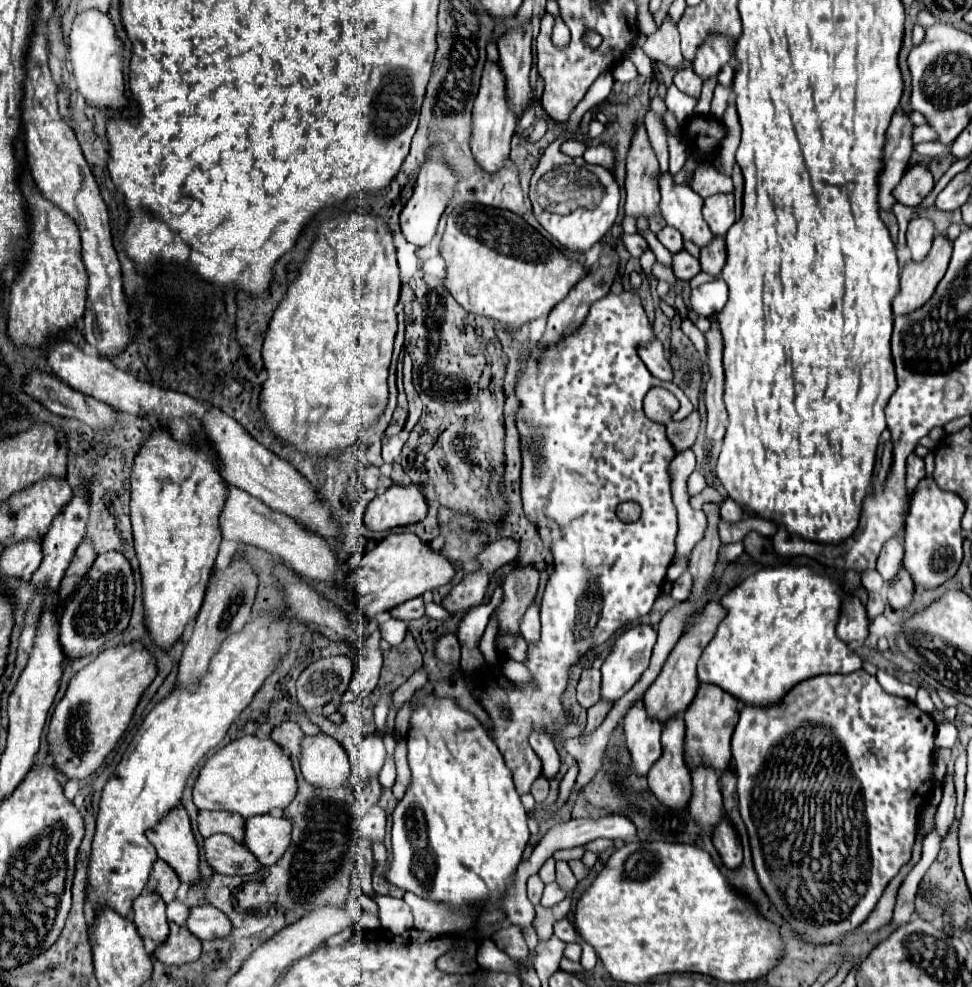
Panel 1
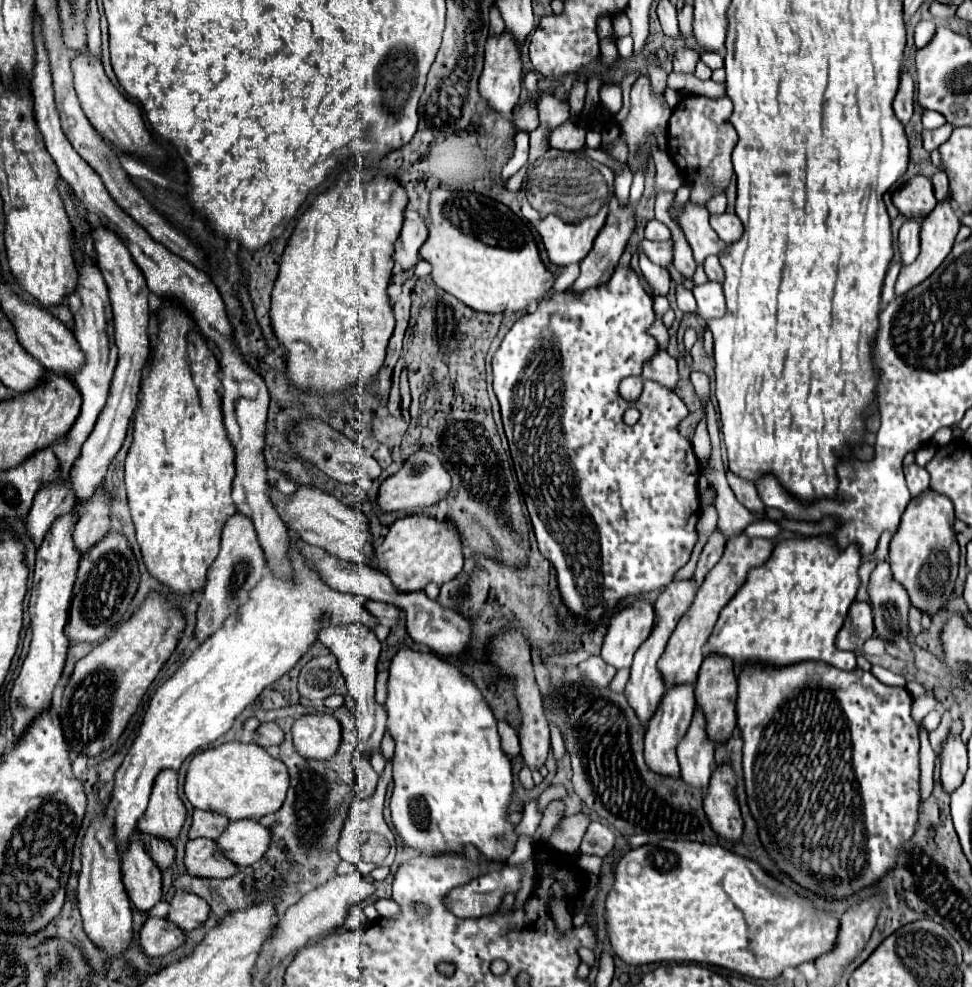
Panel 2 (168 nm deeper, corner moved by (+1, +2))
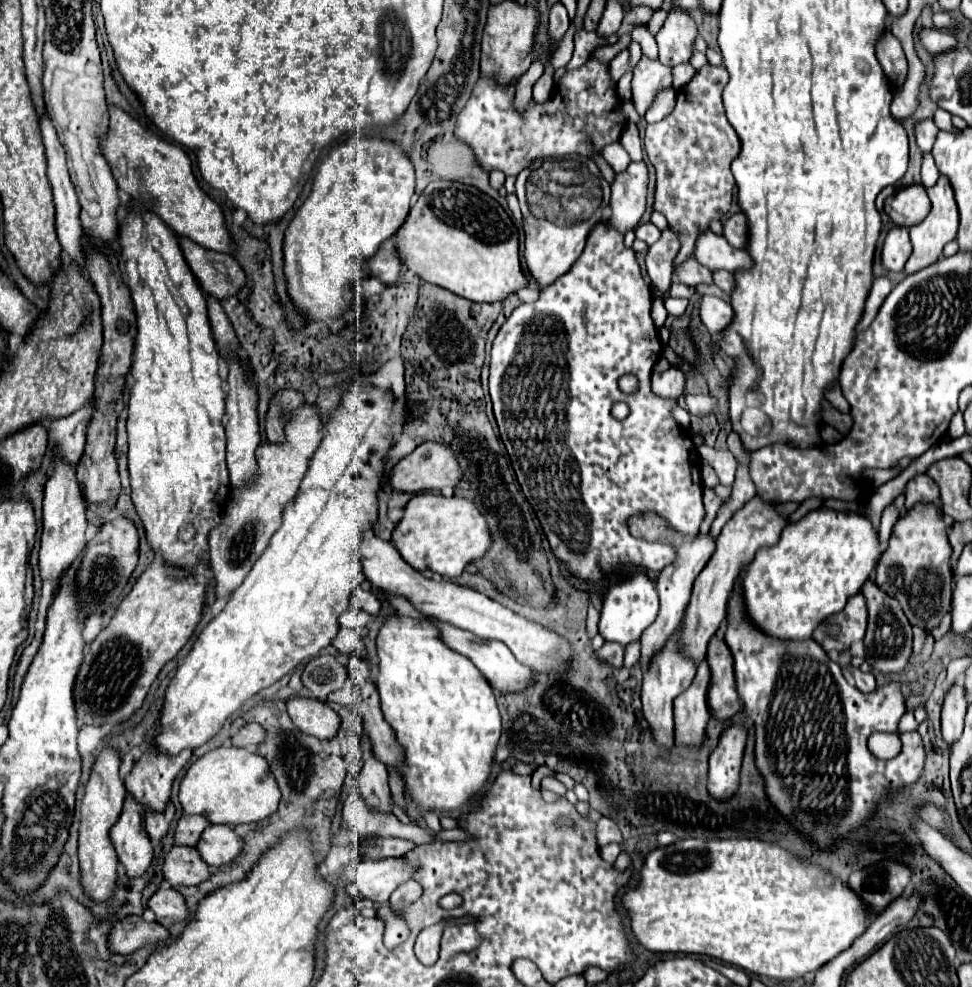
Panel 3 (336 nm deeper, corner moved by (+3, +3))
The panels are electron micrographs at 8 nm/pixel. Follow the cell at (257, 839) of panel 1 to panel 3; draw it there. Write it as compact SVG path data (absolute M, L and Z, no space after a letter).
M211 824L205 828L197 844L197 850L211 868L219 868L223 864L233 862L233 858L241 854L243 846L245 846L245 840L231 826Z

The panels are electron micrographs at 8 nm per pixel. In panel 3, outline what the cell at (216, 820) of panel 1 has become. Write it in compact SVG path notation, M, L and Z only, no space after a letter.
M183 814L175 828L175 844L195 846L201 840L201 834L207 826L209 826L209 822L205 818L201 818L199 814L193 814L193 816Z

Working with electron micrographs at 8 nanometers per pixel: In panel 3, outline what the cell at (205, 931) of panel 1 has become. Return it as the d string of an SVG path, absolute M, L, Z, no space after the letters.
M161 888L157 890L151 900L147 902L147 906L155 912L155 920L159 924L163 924L165 928L187 920L189 916L189 908L187 902L183 898L181 892L177 892L175 888Z

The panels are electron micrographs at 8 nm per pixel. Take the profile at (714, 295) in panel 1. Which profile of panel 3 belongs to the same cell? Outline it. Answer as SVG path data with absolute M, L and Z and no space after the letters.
M701 296L701 306L699 306L701 322L707 326L707 330L717 336L721 330L729 326L729 320L733 318L733 308L729 302L717 296Z

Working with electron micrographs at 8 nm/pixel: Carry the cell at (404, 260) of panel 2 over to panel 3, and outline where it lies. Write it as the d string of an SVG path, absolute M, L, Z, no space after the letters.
M393 240L385 242L385 244L377 250L375 258L371 258L371 260L365 262L365 268L369 270L369 276L381 278L381 282L383 282L385 286L395 284L397 278L399 278L399 272L401 272L401 268L403 268L403 260L401 260L401 254L399 254L399 250L395 248Z

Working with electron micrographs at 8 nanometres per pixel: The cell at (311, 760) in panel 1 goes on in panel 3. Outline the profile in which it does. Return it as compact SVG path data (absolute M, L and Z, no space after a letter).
M291 698L287 700L287 712L293 724L309 736L329 740L337 734L341 720L339 716L323 702L313 698Z

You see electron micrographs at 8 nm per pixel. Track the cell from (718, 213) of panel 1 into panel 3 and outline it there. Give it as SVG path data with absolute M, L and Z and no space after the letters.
M733 214L723 222L723 236L733 248L743 248L747 244L747 222L745 214Z

